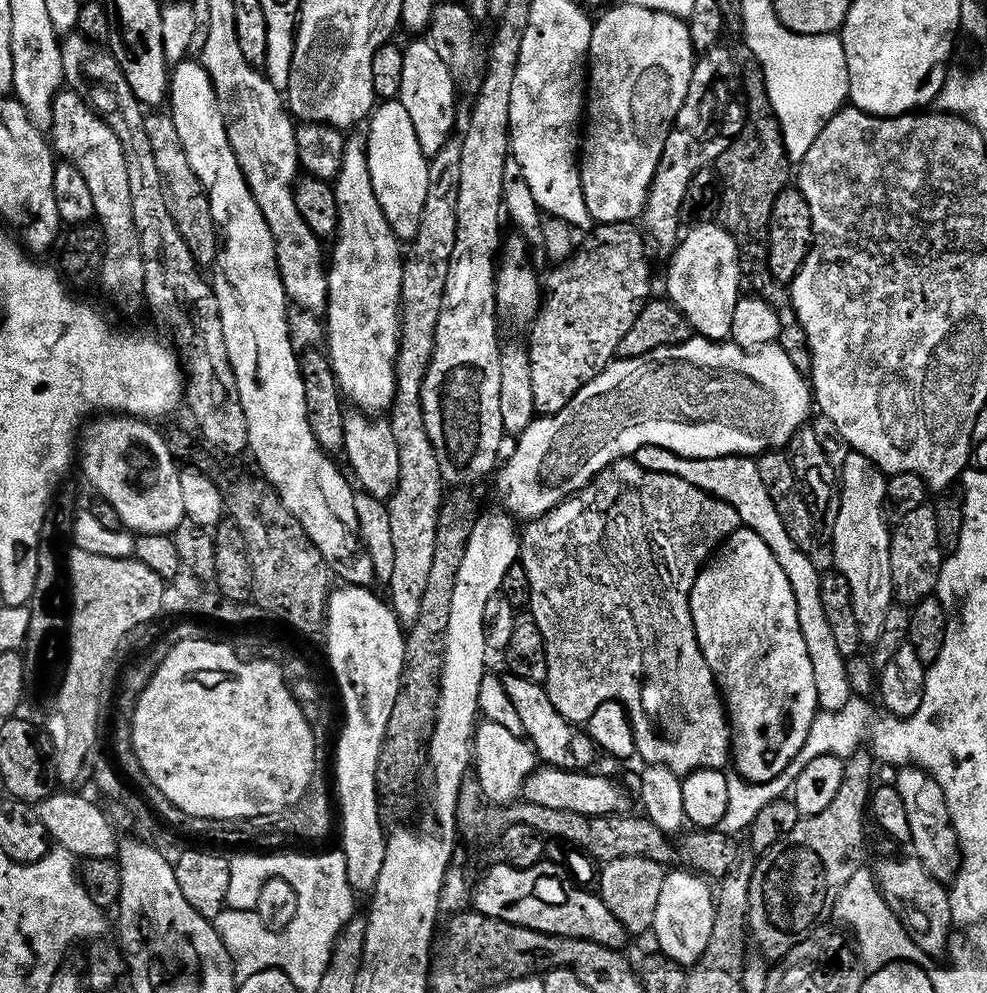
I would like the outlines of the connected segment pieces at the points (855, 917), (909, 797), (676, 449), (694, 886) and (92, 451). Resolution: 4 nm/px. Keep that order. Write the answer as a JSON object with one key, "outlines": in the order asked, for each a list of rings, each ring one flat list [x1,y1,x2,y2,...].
{"outlines":[[[858,871,854,874,854,878,850,878,850,882,846,882,840,901,836,903,835,915,841,916,856,931,859,959,863,963,865,960,870,966,869,969,875,970,886,964,916,962,921,959,922,954,918,946,908,936,908,931,902,927,894,910,890,910,871,871]],[[915,766,901,768,895,775,894,786,898,794,902,794,902,802,906,802,906,815,910,818,910,848,916,851,913,852,915,859,922,862,922,866,934,879,941,882,951,881,960,871,960,843,942,786,938,786,938,782,929,772]],[[693,338,685,344,679,344,676,348,659,348,642,358,634,358,633,360,617,359,609,364,608,369,601,376,594,378,594,382,590,382,581,392,576,393,575,398,561,412,553,416,540,416,533,420,532,425,515,441,516,449,513,450,508,465,506,465,506,460,503,467,499,469,500,488,504,491,509,506,513,508,511,511,521,521,524,519,524,522,531,522,557,508,563,500,569,500,576,493,582,491,586,485,592,483,592,480,598,474,602,474,602,470,606,470,614,462,635,457,636,452,643,448,665,448,687,460,723,460,725,456,759,458,766,452,787,449,788,443,796,436,797,432,809,423,813,412,814,389,806,377,798,370,798,366,794,366,794,362,790,362,786,350,782,350,779,343,768,344,765,348,749,350,739,348,731,342]],[[688,870,669,871,662,882,662,895,658,897,658,914,654,925,654,937,660,943,659,951,674,962,691,966,697,964,710,946,710,934,714,934,717,897,708,889,709,881]],[[108,414,103,418,93,419,83,429,82,439,78,444,78,464,84,467,85,478,100,491,99,499,118,510,118,518,122,518,127,531,141,536,171,536,186,519,180,481,182,468,174,455,173,445,168,445,163,434,156,428,159,427,146,420]]]}

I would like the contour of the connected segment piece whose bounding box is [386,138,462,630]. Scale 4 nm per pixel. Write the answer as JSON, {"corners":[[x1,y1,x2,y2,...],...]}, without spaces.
{"corners":[[453,138,449,140,446,146,442,146,442,150,434,157,431,157,428,165,428,193,426,194,426,206,422,214,422,222,420,223,420,232,417,234,415,240,411,241,410,248,412,253,407,253,404,262,404,277,402,278,402,298,400,303,402,305,402,319,400,321,400,353,398,354,398,362,396,363,396,402,390,409,390,423,392,425,392,433,398,442,398,458,400,459,400,489,392,496,392,499,387,501,387,507,390,514,391,537,394,540,395,563,394,563,394,576,391,583,387,585,386,590,392,595,390,599,390,607,395,612,396,617,400,619,401,625,405,629,410,630,418,622,418,614,422,611,422,598,426,598,426,585,430,583,430,570,434,566,434,550,436,549,436,539,442,530,442,509,446,503,446,485,444,482,444,475,440,469,440,463,436,457,434,446,430,442,430,434,424,429,424,406,422,404,422,390,426,382,426,374,430,370,430,362,434,354,434,346,436,345,436,331,438,330,438,318,442,314,442,298,446,294,446,282,450,274,450,262,454,254,454,246,458,238,458,190,462,186,462,143,459,139]]}

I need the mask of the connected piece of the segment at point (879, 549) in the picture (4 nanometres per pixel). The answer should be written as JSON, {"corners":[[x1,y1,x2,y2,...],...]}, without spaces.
{"corners":[[851,451,838,479,841,483,840,509,830,537,832,552,836,555,834,568,844,575,846,582,850,582,854,615,858,617,858,634,862,634,862,645,871,646,878,642,885,629,886,614,894,605,890,570,892,534,886,519,889,477,874,466,870,458]]}

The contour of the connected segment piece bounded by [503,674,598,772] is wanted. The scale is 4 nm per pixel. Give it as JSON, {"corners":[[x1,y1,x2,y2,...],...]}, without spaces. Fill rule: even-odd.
{"corners":[[511,674,503,677,506,694,510,694,510,702,522,717,524,736,535,749,537,757,547,767,561,768,567,772,589,771,598,757,596,743,589,738,587,731,579,724,571,724,558,710,554,710,554,702,550,702,550,694,547,687,534,682,526,682,526,678,518,678]]}

